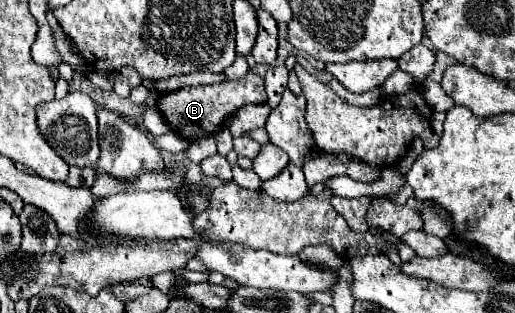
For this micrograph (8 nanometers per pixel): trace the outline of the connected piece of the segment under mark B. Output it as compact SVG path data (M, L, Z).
M249 70L245 78L241 80L227 80L213 86L197 86L197 88L181 88L175 92L163 92L157 98L157 110L165 118L165 122L171 126L175 134L181 138L195 142L205 136L213 136L221 126L225 126L225 120L233 116L241 106L245 104L263 104L267 102L265 82L259 74Z

